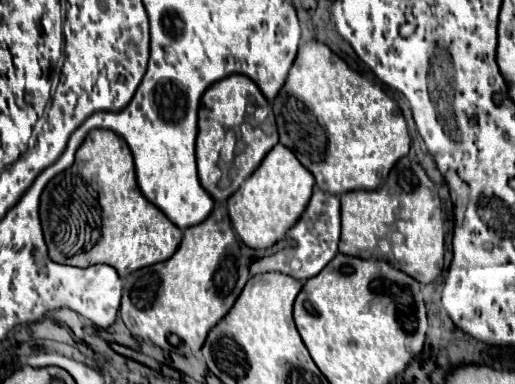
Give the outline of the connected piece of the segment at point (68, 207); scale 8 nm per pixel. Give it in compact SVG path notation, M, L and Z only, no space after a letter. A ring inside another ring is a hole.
M94 129L76 153L76 161L70 169L56 175L42 193L40 199L40 221L44 229L44 239L48 245L48 255L52 261L74 267L90 267L106 263L118 271L122 279L126 275L166 261L172 257L182 241L182 231L140 191L134 173L134 157L128 143L108 129Z

